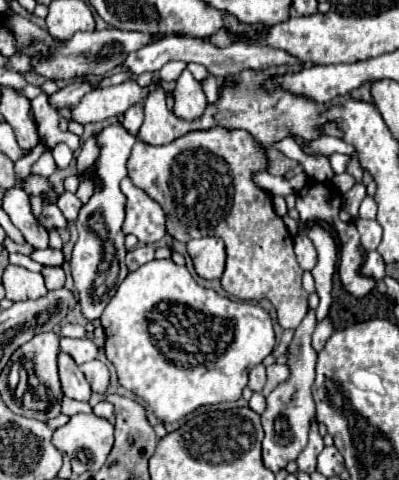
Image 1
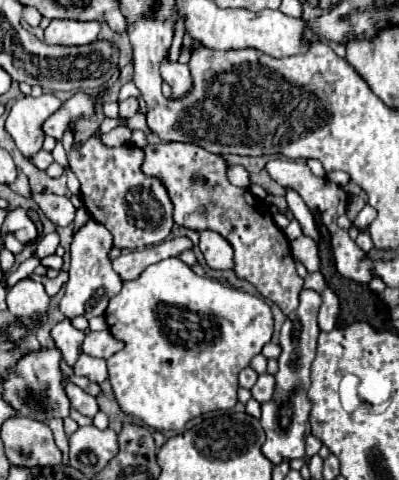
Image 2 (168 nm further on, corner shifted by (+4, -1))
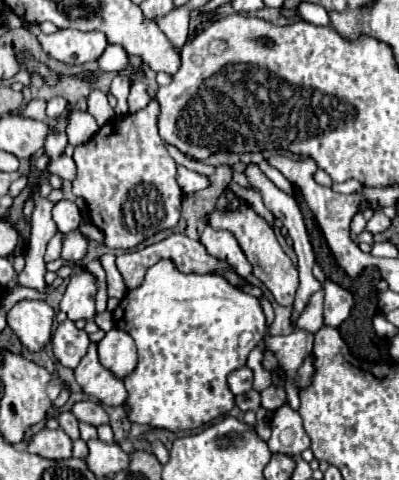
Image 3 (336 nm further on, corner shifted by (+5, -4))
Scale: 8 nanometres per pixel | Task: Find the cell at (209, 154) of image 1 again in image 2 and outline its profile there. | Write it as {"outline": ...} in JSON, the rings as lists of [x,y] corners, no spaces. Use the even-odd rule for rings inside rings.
{"outline":[[[169,142],[169,144],[153,144],[153,146],[145,148],[143,172],[149,176],[161,178],[163,184],[167,186],[171,202],[175,206],[175,222],[179,226],[185,226],[185,228],[191,228],[197,232],[213,230],[213,232],[219,232],[223,238],[227,238],[231,242],[231,246],[235,248],[235,268],[233,268],[235,274],[243,280],[249,280],[265,298],[273,300],[285,314],[291,314],[299,306],[299,292],[303,288],[303,278],[295,270],[289,240],[275,226],[273,214],[265,202],[261,204],[261,200],[253,198],[253,194],[247,188],[233,186],[227,180],[227,168],[229,166],[221,156],[211,154],[195,144]]]}

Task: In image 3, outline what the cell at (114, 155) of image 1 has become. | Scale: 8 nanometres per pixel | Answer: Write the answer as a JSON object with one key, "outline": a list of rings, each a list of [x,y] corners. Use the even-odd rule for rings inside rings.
{"outline":[[[80,271],[70,277],[66,293],[60,301],[60,311],[64,311],[70,321],[92,321],[96,317],[96,293],[98,285],[92,273]]]}

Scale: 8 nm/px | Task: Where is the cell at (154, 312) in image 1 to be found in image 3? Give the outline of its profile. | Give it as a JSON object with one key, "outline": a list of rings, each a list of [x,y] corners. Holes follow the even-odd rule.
{"outline":[[[170,259],[152,265],[144,283],[130,289],[112,315],[118,329],[126,331],[138,347],[138,365],[124,377],[124,387],[128,391],[128,421],[172,433],[198,429],[234,407],[234,395],[228,389],[226,379],[232,371],[246,365],[248,353],[268,335],[266,317],[256,297],[232,287],[220,275],[182,273]]]}

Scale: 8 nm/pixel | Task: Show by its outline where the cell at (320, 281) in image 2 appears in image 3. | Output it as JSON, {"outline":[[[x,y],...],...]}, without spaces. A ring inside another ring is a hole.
{"outline":[[[324,287],[320,291],[316,291],[310,299],[310,307],[306,307],[306,311],[302,313],[302,317],[298,319],[298,329],[306,329],[310,333],[318,331],[318,327],[322,327],[322,299],[324,299]]]}

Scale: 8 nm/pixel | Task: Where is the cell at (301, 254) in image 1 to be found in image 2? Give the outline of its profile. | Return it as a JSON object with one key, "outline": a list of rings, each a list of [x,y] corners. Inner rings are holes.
{"outline":[[[301,236],[295,242],[291,242],[291,252],[295,258],[299,258],[307,272],[317,272],[319,270],[319,256],[317,256],[317,242],[313,238]]]}

